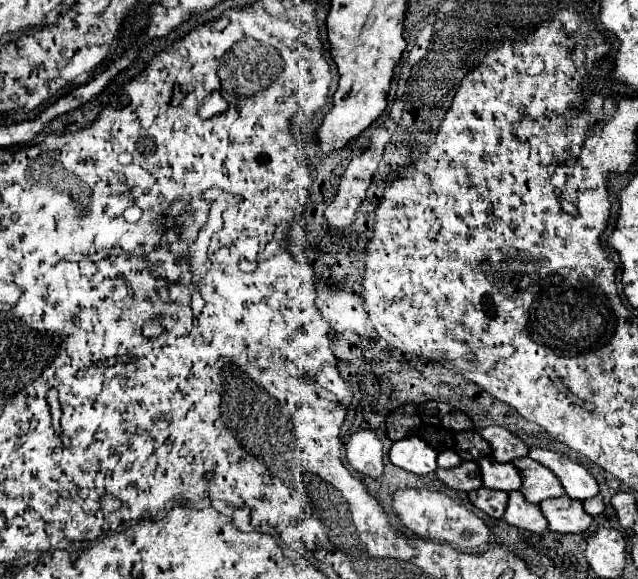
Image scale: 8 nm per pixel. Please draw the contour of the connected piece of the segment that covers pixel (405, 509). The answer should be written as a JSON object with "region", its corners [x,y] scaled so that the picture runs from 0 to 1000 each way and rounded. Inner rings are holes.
{"region":[[[621,846],[614,860],[614,884],[627,898],[633,912],[665,933],[687,933],[702,936],[718,950],[743,950],[768,933],[768,912],[755,895],[749,895],[734,877],[721,874],[715,864],[702,860],[699,853],[677,850],[677,846]]]}

